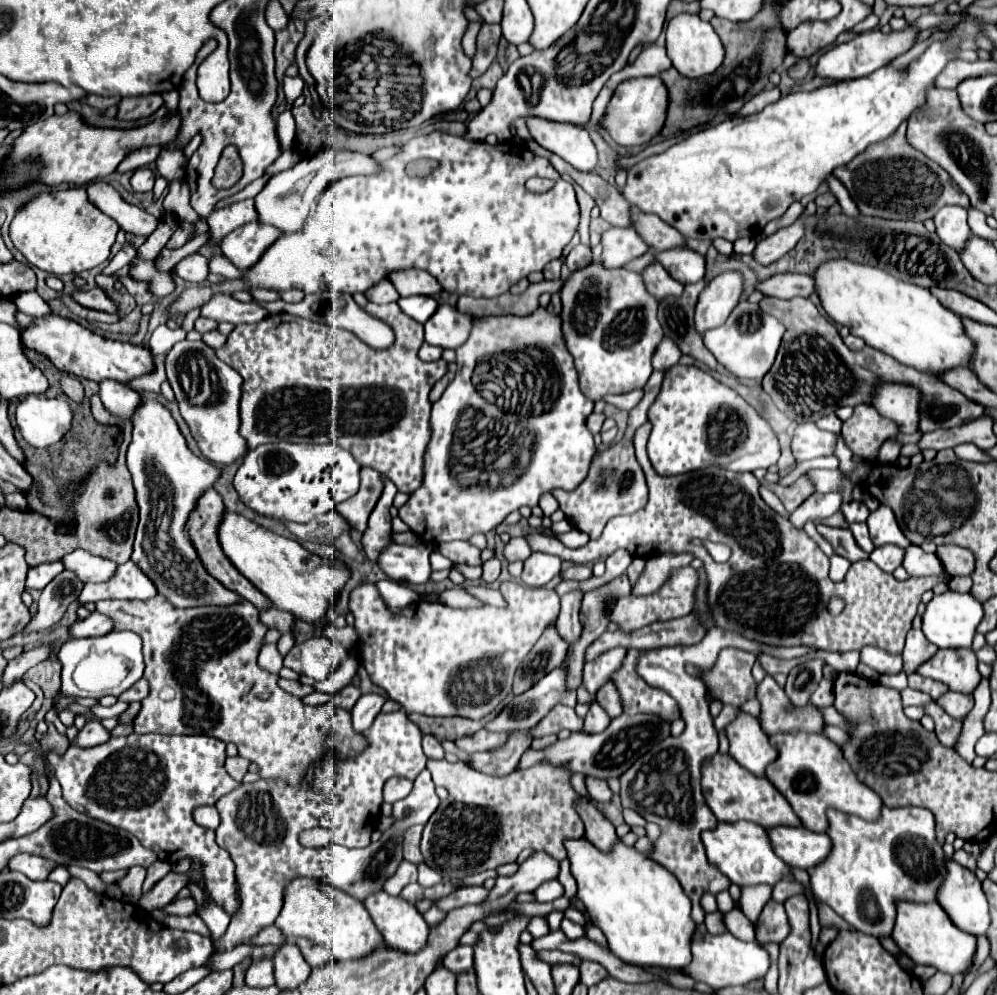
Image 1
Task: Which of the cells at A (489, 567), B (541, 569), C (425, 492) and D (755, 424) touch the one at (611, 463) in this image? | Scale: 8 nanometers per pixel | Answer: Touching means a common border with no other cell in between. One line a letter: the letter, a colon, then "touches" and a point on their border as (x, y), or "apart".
A: apart
B: apart
C: touches (580, 482)
D: touches (655, 397)

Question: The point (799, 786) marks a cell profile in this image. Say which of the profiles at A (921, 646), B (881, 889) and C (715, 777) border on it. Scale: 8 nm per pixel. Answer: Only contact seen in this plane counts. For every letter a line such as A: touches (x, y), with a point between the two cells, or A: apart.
A: apart
B: touches (850, 814)
C: touches (786, 799)

